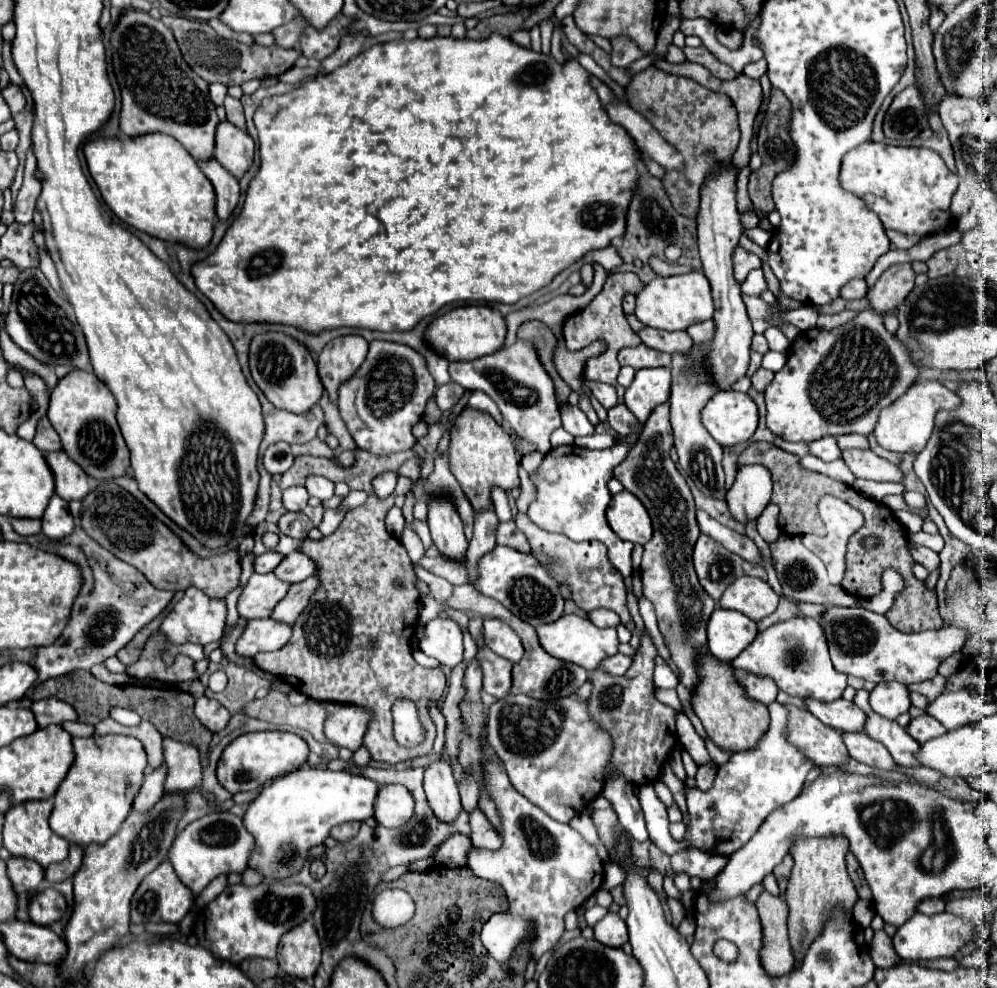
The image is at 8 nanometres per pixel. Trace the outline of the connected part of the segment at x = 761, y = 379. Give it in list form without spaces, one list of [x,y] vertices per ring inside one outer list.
[[[760,368],[760,370],[752,376],[752,386],[754,386],[758,392],[764,392],[772,380],[774,380],[774,374],[772,374],[772,372],[766,372],[764,368]]]

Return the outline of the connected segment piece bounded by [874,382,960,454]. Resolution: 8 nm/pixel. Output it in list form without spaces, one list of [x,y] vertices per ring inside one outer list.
[[[922,382],[908,388],[904,396],[900,396],[894,404],[884,408],[880,412],[880,418],[876,422],[874,434],[880,446],[894,450],[894,452],[912,452],[918,454],[924,450],[924,444],[928,444],[934,428],[934,416],[938,410],[952,410],[960,406],[960,396],[956,392],[948,390],[940,382]]]

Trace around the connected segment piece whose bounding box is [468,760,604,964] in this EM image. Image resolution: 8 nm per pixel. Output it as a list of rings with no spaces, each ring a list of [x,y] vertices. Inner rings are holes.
[[[498,760],[486,762],[484,780],[502,814],[504,844],[498,852],[472,850],[468,854],[468,868],[480,878],[502,884],[510,910],[494,914],[484,924],[482,944],[498,964],[508,964],[520,946],[528,950],[530,960],[538,960],[544,952],[552,950],[564,934],[564,916],[570,910],[580,908],[598,892],[604,880],[604,862],[594,844],[586,842],[568,824],[552,820],[546,812],[526,800],[510,784],[504,766]]]

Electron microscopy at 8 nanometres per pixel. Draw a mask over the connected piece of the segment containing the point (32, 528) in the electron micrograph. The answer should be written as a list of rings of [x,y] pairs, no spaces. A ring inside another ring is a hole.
[[[10,518],[12,522],[12,528],[22,534],[22,536],[28,536],[28,534],[38,534],[42,530],[42,524],[40,520],[32,520],[32,518]]]

